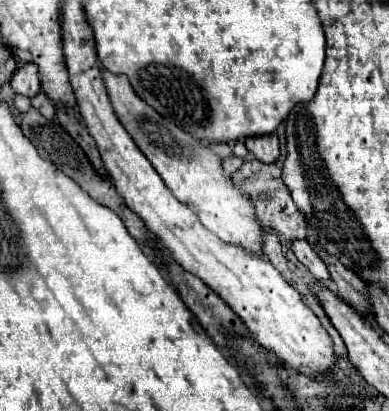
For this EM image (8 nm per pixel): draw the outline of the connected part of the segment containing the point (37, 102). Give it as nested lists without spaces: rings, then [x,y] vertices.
[[[40,91],[36,97],[32,97],[32,99],[30,99],[30,103],[32,103],[32,107],[34,107],[34,109],[38,109],[46,119],[52,119],[52,117],[56,115],[54,105],[52,105],[52,101],[48,101],[48,99],[46,99],[44,91]]]

